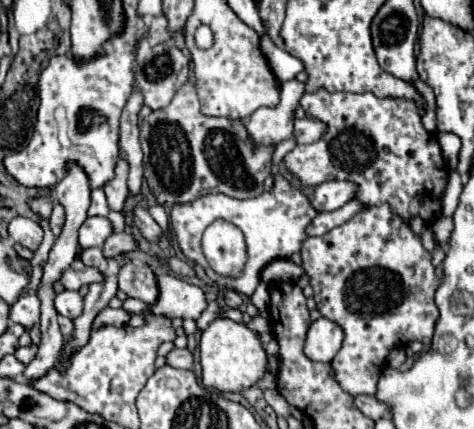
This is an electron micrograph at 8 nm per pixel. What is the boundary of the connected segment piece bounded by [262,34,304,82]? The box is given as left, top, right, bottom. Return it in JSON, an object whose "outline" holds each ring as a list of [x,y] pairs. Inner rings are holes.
{"outline":[[[264,34],[264,38],[262,38],[262,52],[264,52],[274,76],[278,78],[278,82],[294,80],[296,74],[304,70],[304,64],[300,60],[296,60],[292,54],[288,54],[286,50],[272,44],[272,40],[268,40],[268,34]]]}

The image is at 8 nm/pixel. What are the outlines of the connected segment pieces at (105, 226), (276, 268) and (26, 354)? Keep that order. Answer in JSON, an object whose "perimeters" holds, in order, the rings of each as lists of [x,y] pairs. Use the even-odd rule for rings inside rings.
{"perimeters":[[[[94,216],[94,218],[86,218],[86,222],[80,226],[80,236],[78,236],[78,244],[82,248],[92,248],[92,246],[102,246],[104,240],[114,234],[112,224],[108,218],[102,216]]],[[[280,258],[270,262],[264,270],[262,270],[262,282],[264,284],[274,284],[274,282],[296,282],[300,276],[304,274],[304,268],[298,264],[294,264],[288,258]]],[[[32,344],[32,346],[28,346],[28,348],[18,348],[18,350],[14,352],[14,356],[16,356],[20,362],[30,364],[30,362],[34,360],[36,352],[38,352],[38,346],[36,346],[36,344]]]]}

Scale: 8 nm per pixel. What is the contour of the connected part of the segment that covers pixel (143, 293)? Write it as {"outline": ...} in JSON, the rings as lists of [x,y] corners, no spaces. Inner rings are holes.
{"outline":[[[128,262],[126,266],[122,266],[120,274],[118,274],[118,288],[126,296],[138,298],[146,304],[154,304],[160,294],[156,274],[148,264],[134,266],[132,262]]]}

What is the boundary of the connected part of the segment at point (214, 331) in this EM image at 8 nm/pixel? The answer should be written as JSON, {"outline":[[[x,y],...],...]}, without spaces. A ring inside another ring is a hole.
{"outline":[[[228,318],[214,320],[200,338],[200,364],[202,364],[202,384],[206,388],[216,388],[220,392],[242,392],[260,382],[266,374],[268,354],[262,348],[258,334],[248,330],[244,324],[236,324]]]}

